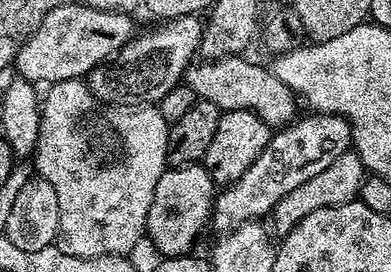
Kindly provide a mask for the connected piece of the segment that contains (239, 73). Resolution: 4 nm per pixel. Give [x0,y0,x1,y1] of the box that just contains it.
[183,55,298,130]

